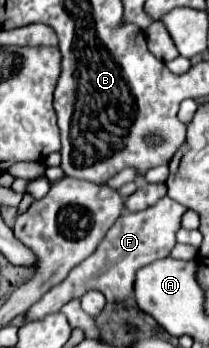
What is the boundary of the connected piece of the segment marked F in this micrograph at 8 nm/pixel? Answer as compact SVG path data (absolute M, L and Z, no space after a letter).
M164 197L162 201L144 211L120 215L112 229L102 239L102 243L98 245L98 249L80 265L76 265L60 285L54 285L38 303L34 303L28 309L26 321L34 321L48 313L56 313L62 309L62 305L66 305L66 301L80 299L84 293L92 289L100 291L110 303L120 303L128 299L134 291L136 271L142 269L144 265L150 265L156 259L164 259L170 255L172 247L176 245L176 233L180 229L182 215L186 211L188 211L186 205L180 205L174 199Z

